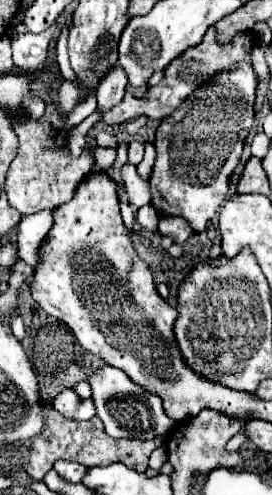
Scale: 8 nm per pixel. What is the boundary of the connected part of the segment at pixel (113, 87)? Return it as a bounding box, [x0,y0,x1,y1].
[97,67,127,111]

